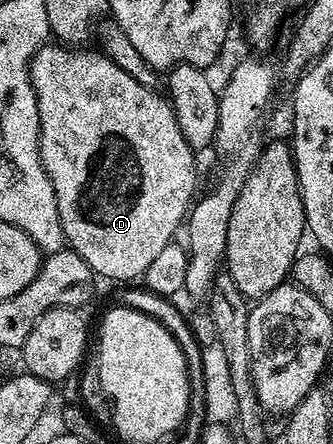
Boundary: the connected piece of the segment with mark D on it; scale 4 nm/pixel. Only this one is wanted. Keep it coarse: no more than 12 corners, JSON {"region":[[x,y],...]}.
{"region":[[103,52],[28,74],[67,245],[143,279],[197,197],[167,97]]}

